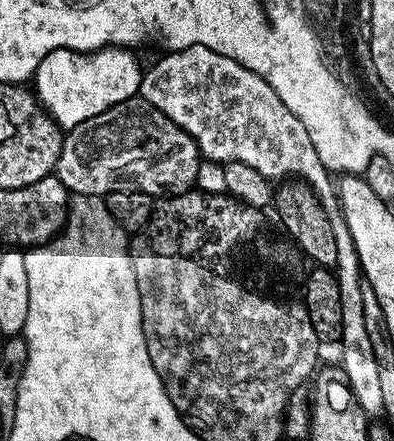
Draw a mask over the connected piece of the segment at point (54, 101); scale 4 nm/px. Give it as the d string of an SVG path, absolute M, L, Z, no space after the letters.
M105 46L89 53L52 50L43 56L37 65L37 73L31 79L38 102L62 131L68 132L83 124L83 120L99 116L99 112L107 112L107 108L115 108L115 104L138 97L143 66L137 63L132 52L132 49L120 46Z

